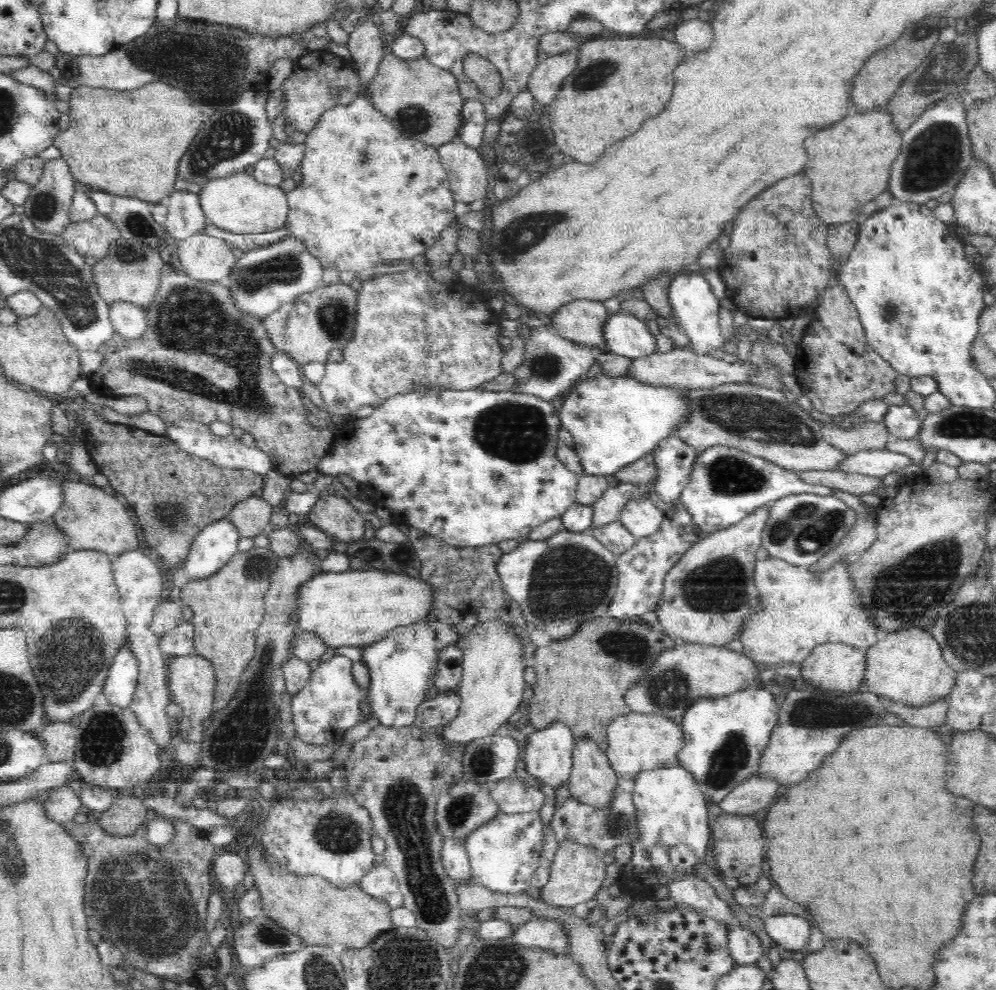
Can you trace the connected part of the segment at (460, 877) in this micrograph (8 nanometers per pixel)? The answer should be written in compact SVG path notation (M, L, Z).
M443 837L441 861L448 876L455 884L467 881L472 874L464 843L452 837Z

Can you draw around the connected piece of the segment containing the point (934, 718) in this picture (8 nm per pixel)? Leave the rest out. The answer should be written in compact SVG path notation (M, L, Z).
M948 698L936 700L922 707L910 707L894 701L888 706L888 713L901 718L906 725L930 729L931 726L944 725L948 713Z

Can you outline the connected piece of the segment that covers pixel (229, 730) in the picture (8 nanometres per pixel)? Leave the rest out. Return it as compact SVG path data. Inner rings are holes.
M303 543L294 556L290 556L290 558L279 557L278 568L276 568L275 572L272 572L270 588L268 588L264 595L266 616L264 616L262 624L255 632L255 654L241 675L239 688L236 694L234 694L234 697L228 701L227 706L223 710L214 713L206 725L203 739L200 742L201 758L198 760L197 765L213 768L219 772L231 770L242 774L246 772L248 775L258 775L261 769L265 767L264 760L266 760L270 754L276 753L276 740L281 733L281 729L277 719L278 700L271 688L271 675L277 668L281 668L282 662L284 662L284 659L288 656L288 652L290 652L290 649L293 647L298 630L297 624L295 623L297 619L298 591L304 582L310 580L314 574L316 574L316 568L320 568L320 558L321 554L311 550Z

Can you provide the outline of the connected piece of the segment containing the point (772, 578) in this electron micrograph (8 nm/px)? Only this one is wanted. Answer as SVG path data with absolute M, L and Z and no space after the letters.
M850 556L850 558L834 564L832 568L820 574L810 572L807 567L791 565L774 557L757 560L753 579L759 592L762 608L760 612L746 617L742 632L738 636L744 645L743 654L757 664L764 663L764 666L778 668L784 664L801 664L820 644L843 643L863 652L870 649L870 646L878 644L878 640L884 638L886 634L876 632L874 620L868 618L870 612L864 610L861 605L847 569L847 566L857 557Z

